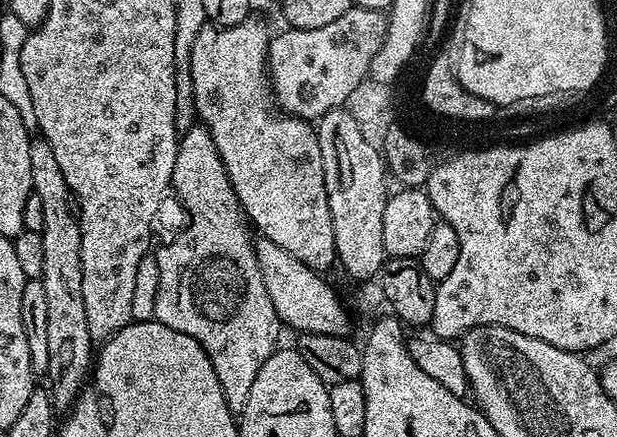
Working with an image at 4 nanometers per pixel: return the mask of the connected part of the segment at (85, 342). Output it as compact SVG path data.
M32 140L29 147L29 167L33 196L41 199L41 207L45 207L45 227L42 232L45 243L45 271L41 278L49 302L49 367L45 377L46 380L51 380L49 396L54 408L67 411L88 384L89 374L93 369L93 342L89 335L89 322L85 320L85 298L81 295L83 272L79 218L69 211L71 189L65 183L65 175L61 173L61 166L53 155L53 147L46 140Z

